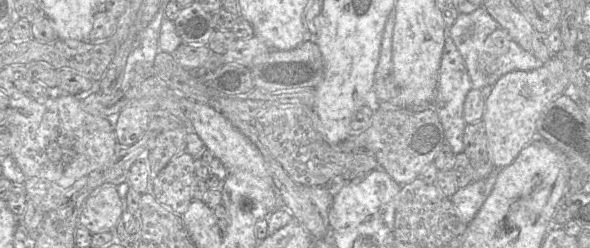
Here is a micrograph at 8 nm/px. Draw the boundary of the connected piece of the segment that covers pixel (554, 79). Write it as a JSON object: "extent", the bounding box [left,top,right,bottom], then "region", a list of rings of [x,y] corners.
{"extent":[481,53,569,170],"region":[[[560,53],[537,69],[507,73],[492,86],[490,95],[485,99],[481,121],[485,126],[488,155],[495,170],[510,165],[521,150],[537,138],[536,124],[541,113],[556,97],[569,93],[569,86]]]}

